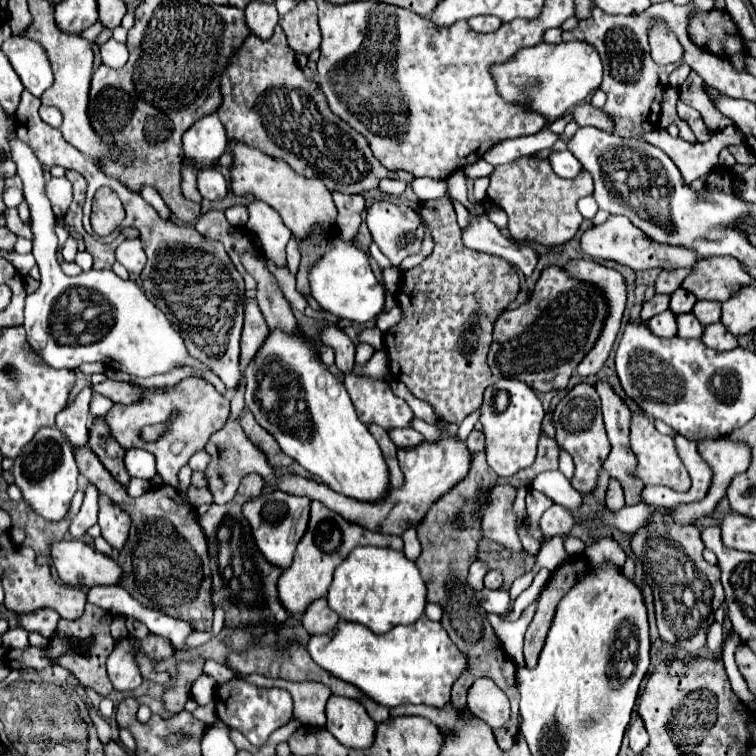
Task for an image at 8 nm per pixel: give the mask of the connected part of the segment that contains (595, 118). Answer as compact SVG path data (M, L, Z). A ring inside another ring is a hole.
M578 104L572 116L578 122L578 126L596 126L606 132L612 132L610 118L600 108L594 108L592 104Z

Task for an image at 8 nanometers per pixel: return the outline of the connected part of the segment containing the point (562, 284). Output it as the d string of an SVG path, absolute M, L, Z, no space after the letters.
M558 266L546 268L530 300L496 320L488 354L492 374L496 378L518 378L540 392L566 388L574 368L594 346L606 312L606 302L594 286L568 278Z

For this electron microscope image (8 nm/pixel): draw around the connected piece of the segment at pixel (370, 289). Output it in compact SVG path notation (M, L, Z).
M338 236L328 242L326 254L310 270L310 288L312 296L324 310L328 310L334 316L354 320L358 324L376 320L384 312L386 290L376 280L366 254Z

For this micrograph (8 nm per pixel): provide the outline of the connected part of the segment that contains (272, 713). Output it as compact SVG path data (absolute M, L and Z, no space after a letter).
M232 678L220 684L220 688L216 688L214 702L216 702L216 716L230 728L240 730L254 746L266 744L268 736L292 718L292 698L286 690L258 688L256 684L246 682L244 678Z

